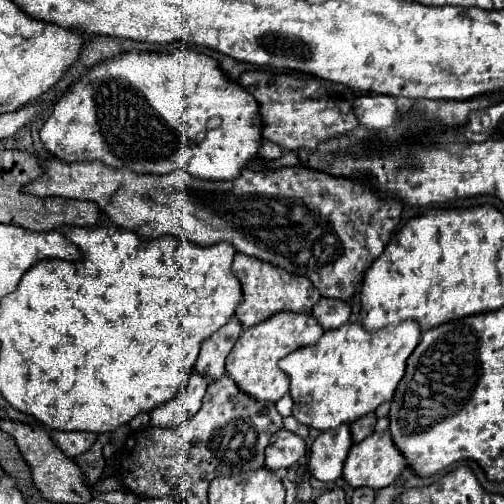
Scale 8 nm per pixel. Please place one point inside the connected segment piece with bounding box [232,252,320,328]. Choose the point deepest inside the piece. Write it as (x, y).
(268, 290)

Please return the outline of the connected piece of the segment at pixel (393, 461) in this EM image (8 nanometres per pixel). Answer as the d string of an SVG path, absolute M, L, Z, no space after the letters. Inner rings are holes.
M374 432L368 438L364 438L360 444L354 444L348 452L348 458L344 462L344 470L342 470L342 478L346 480L346 484L350 484L352 488L362 488L368 486L372 490L380 490L390 486L398 474L406 468L406 460L404 456L400 456L398 448L394 446L390 432Z

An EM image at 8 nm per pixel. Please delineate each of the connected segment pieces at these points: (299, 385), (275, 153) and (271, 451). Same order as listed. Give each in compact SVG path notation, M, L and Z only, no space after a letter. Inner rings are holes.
M414 320L400 322L398 326L388 326L378 332L368 332L362 328L362 324L344 324L336 330L328 330L322 334L322 338L314 346L304 346L300 350L294 350L292 354L284 356L278 362L278 368L288 376L290 380L290 396L294 400L292 416L320 432L332 430L340 424L350 424L352 420L358 420L366 416L368 412L374 412L380 404L392 400L394 390L404 376L406 360L414 352L414 348L420 342L420 326Z
M262 140L260 148L258 148L258 154L260 154L262 158L268 158L268 160L272 160L272 158L280 158L280 152L282 152L282 150L280 150L276 144L268 142L268 140Z
M282 428L276 432L276 436L272 436L266 448L266 466L270 472L278 472L294 466L304 456L306 456L304 440Z

